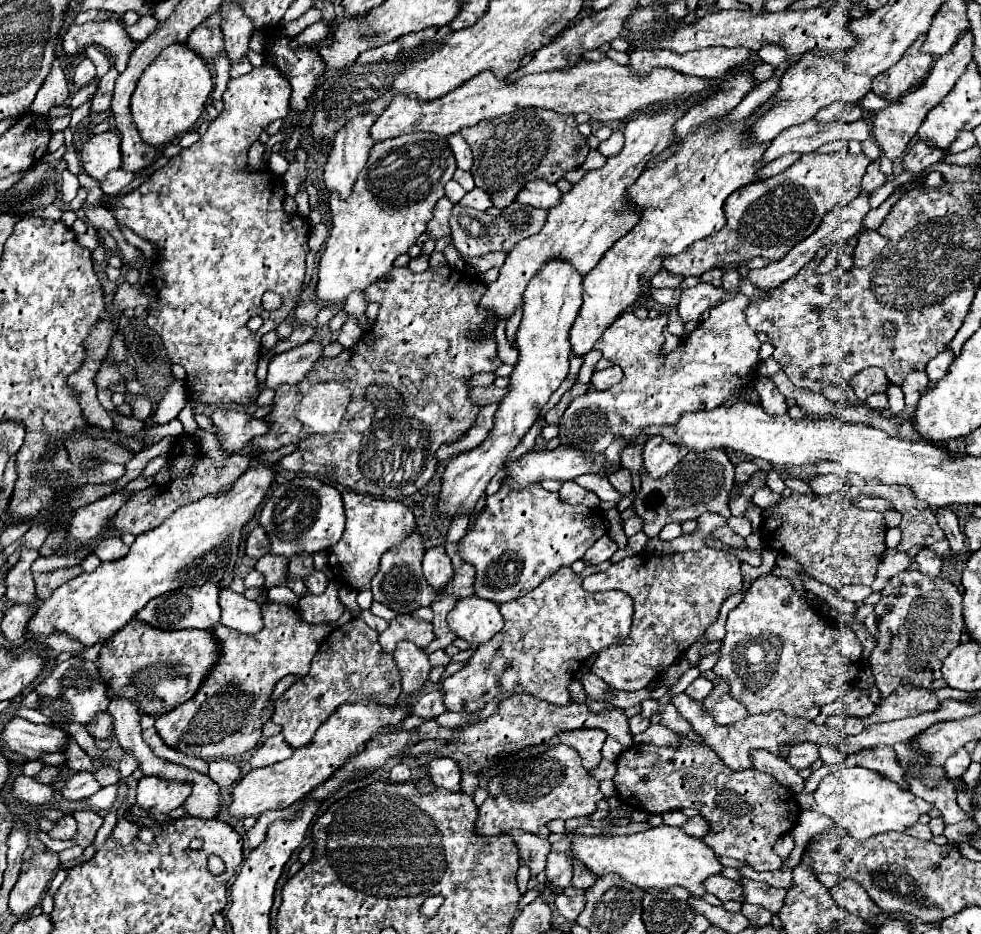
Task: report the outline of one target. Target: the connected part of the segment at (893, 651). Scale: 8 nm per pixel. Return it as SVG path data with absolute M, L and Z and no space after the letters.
M907 570L893 576L881 590L881 600L865 620L867 632L875 640L869 664L881 696L897 686L941 688L941 660L959 644L965 630L961 618L961 592L949 576L935 580L907 580Z

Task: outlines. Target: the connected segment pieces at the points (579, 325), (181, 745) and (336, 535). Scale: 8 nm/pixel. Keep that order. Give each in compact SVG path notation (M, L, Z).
M711 122L709 126L701 126L701 130L693 134L693 138L685 138L685 142L681 142L681 148L675 156L667 158L651 170L645 170L635 180L635 184L629 186L629 202L641 208L639 222L617 244L613 244L611 250L601 258L601 262L583 278L583 306L571 328L571 348L575 356L585 356L601 338L601 334L617 320L617 316L621 316L635 300L643 296L641 280L651 280L655 274L659 274L661 262L667 256L687 250L691 244L719 232L725 226L725 200L741 186L755 182L755 174L763 166L761 150L765 150L765 146L757 146L757 150L745 150L741 142L733 138L733 134L737 134L737 126L741 126L741 122L729 124L723 132L715 132L715 122Z
M269 602L263 606L265 626L257 634L241 634L221 624L211 628L223 650L217 668L205 678L195 698L155 720L155 728L169 748L207 762L249 752L261 740L261 728L271 718L273 704L269 704L269 696L275 684L287 674L303 678L309 672L321 640L333 628L329 624L305 624L299 610L291 606Z
M317 478L287 480L279 484L265 502L259 516L259 526L265 528L269 552L275 556L295 558L303 554L317 554L337 544L337 540L343 536L345 512L341 494Z

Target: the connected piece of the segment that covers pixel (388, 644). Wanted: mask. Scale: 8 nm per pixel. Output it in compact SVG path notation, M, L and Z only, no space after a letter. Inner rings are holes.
M409 614L409 616L397 616L395 620L391 620L389 628L379 634L379 644L385 654L393 654L397 644L403 640L415 642L415 646L419 648L427 648L429 642L433 642L433 638L435 638L435 632L431 622L417 620Z

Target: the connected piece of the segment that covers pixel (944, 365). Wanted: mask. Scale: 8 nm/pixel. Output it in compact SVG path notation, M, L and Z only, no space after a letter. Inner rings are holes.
M943 352L941 356L933 358L933 362L929 362L925 370L929 376L929 382L939 382L947 374L947 368L951 366L951 362L953 362L953 354L949 352Z

